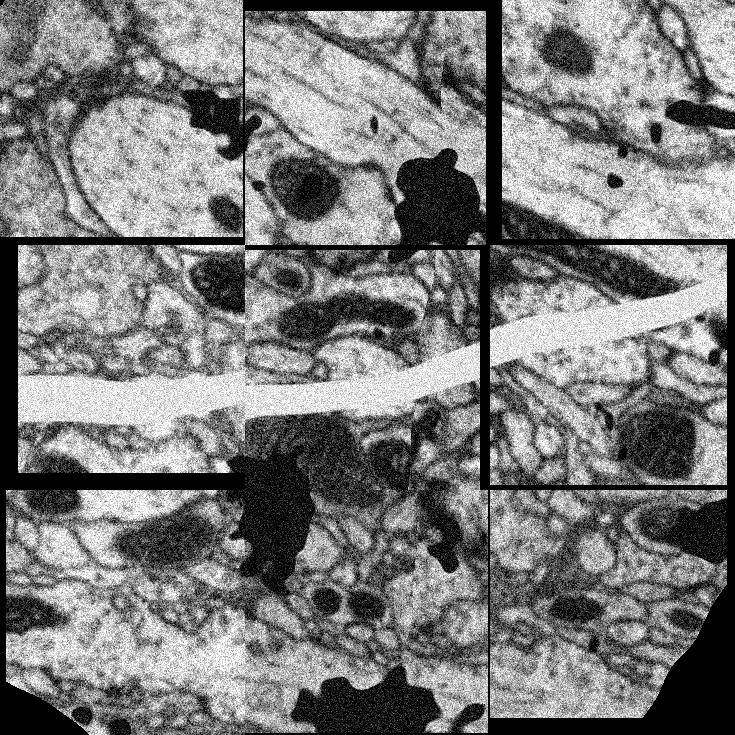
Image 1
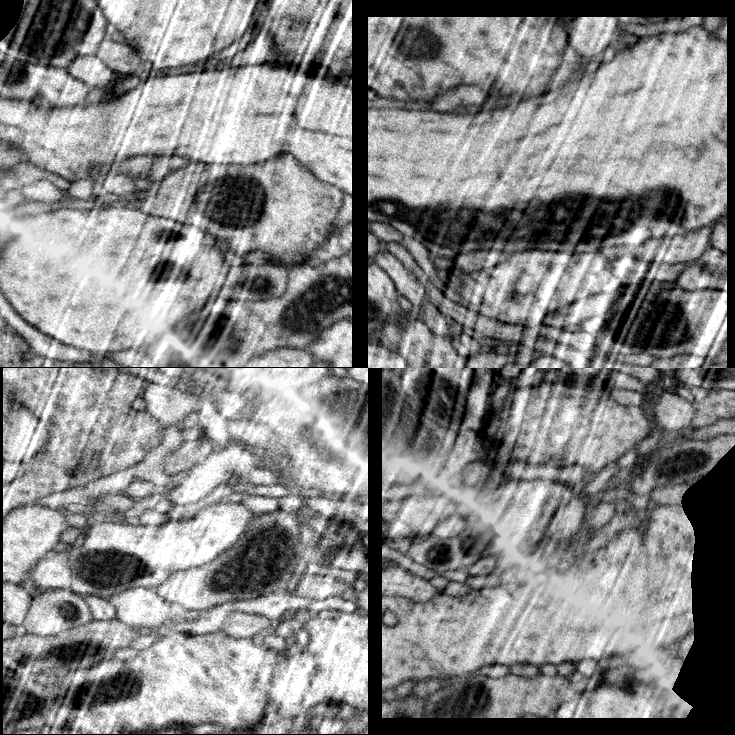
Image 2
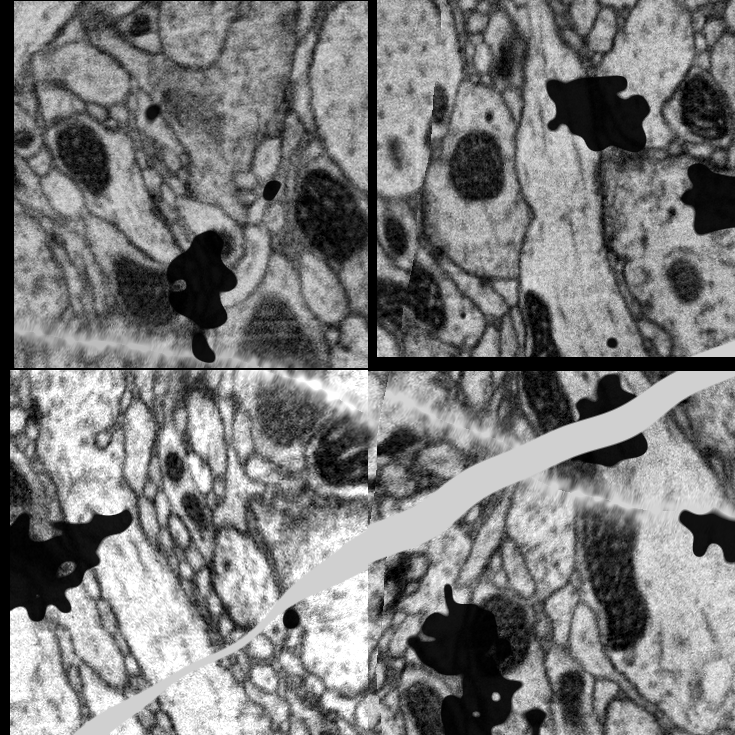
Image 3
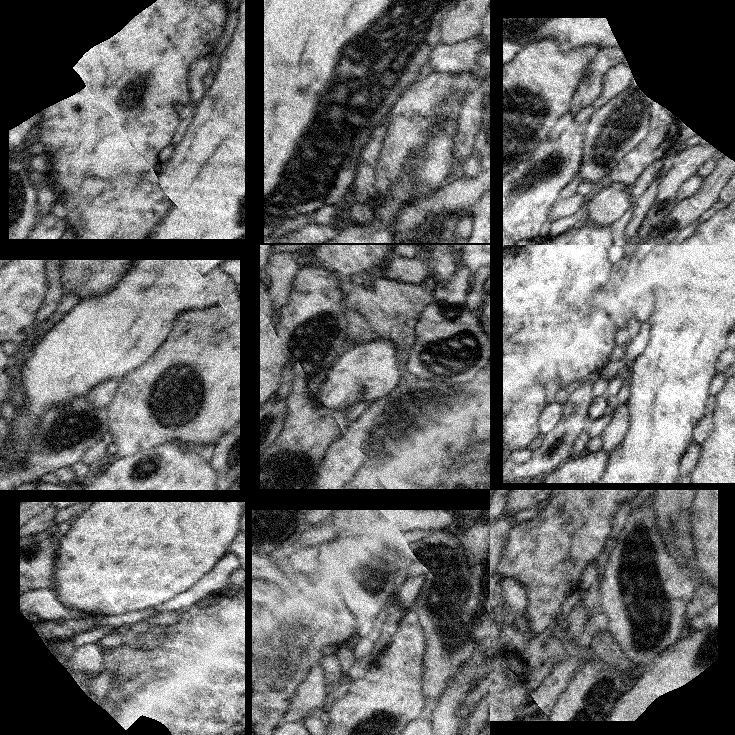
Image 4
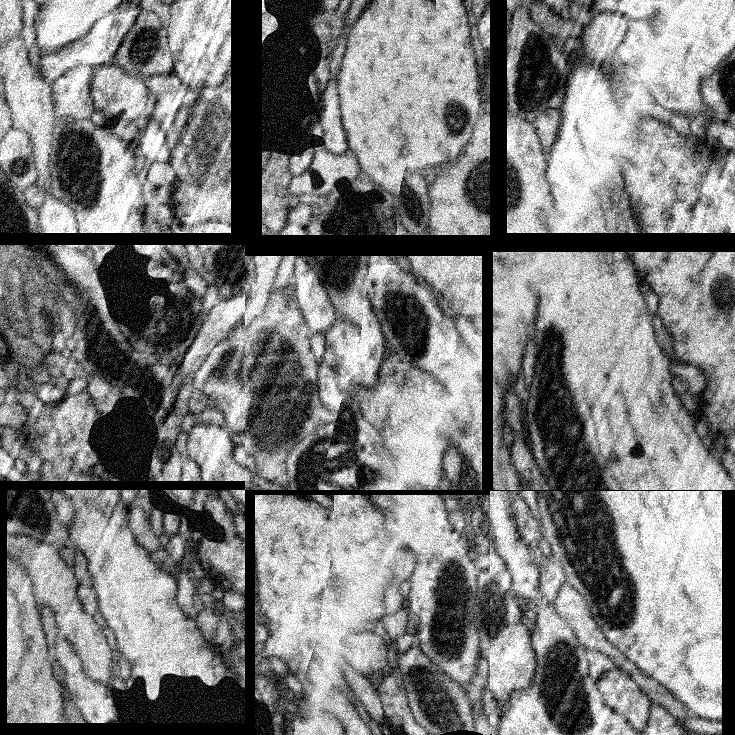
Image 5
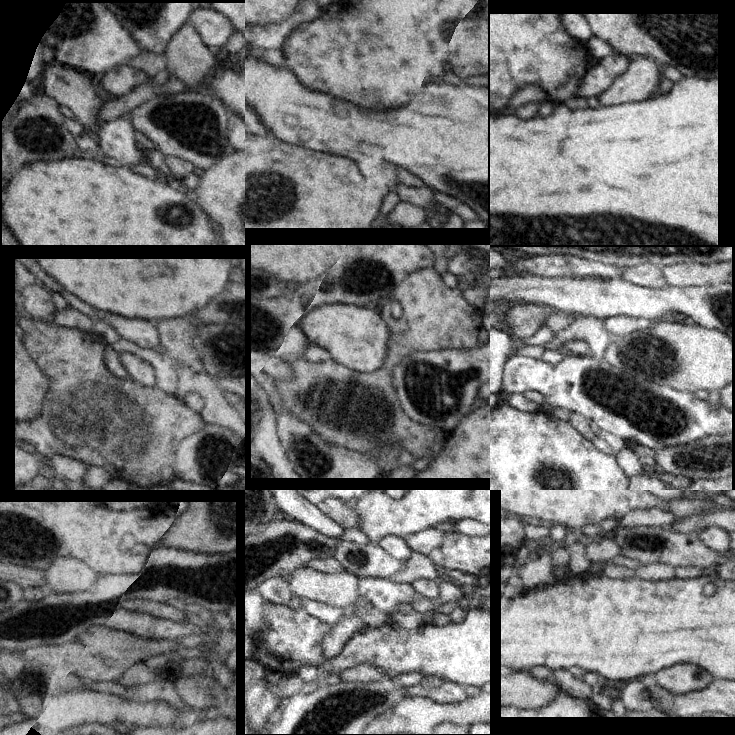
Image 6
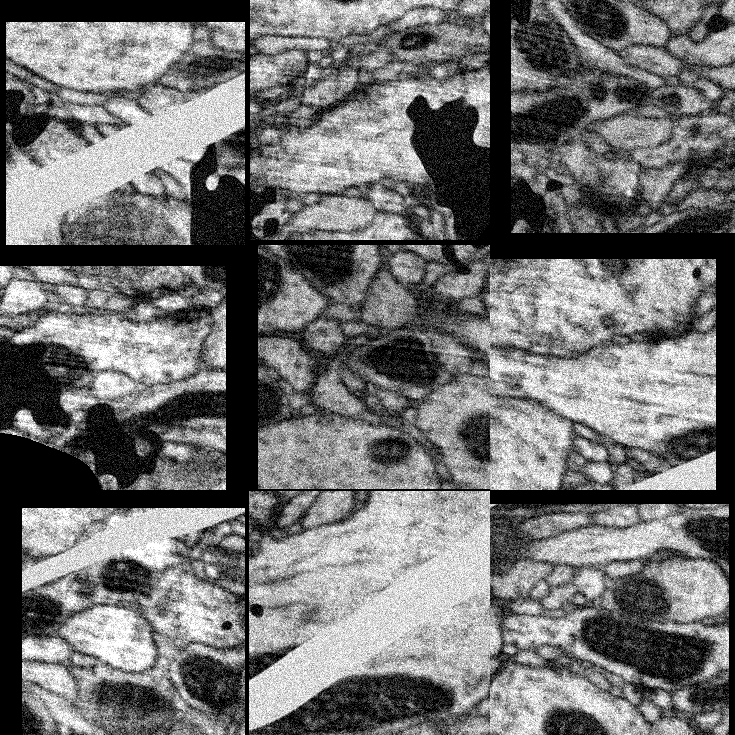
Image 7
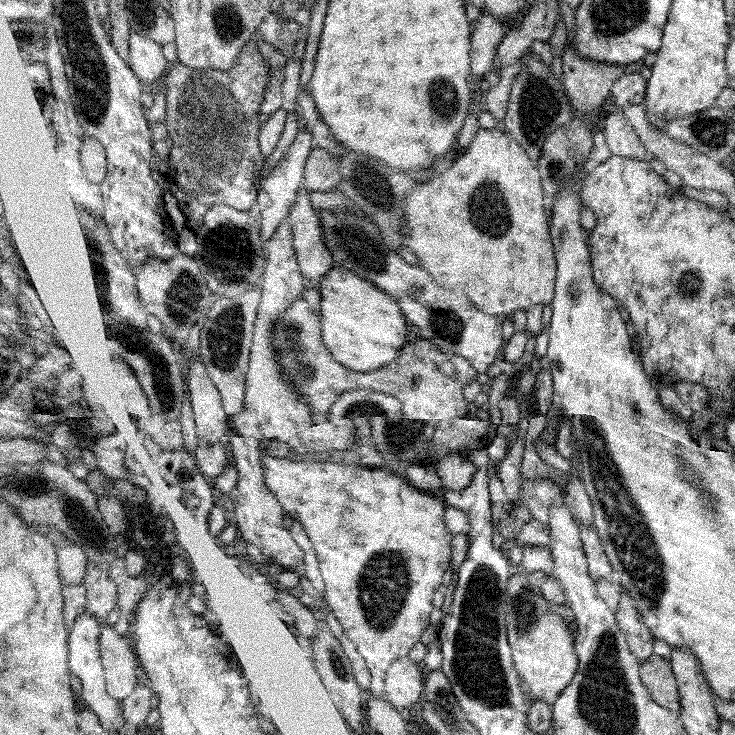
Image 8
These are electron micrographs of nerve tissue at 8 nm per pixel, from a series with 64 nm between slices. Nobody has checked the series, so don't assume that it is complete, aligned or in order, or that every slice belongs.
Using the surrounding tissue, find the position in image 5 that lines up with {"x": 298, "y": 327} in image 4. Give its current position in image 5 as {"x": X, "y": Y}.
{"x": 424, "y": 320}

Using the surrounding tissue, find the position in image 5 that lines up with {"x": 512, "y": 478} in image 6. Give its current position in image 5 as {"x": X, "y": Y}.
{"x": 312, "y": 575}

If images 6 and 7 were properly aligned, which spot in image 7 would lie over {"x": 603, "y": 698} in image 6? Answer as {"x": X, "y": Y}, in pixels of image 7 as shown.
{"x": 416, "y": 206}

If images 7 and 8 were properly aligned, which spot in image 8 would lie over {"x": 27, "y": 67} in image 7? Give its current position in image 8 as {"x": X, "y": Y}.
{"x": 322, "y": 35}

